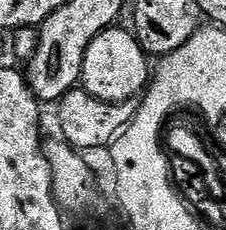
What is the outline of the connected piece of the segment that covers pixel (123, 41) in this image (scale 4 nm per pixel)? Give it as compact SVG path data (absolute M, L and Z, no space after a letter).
M114 25L99 33L91 45L87 45L87 57L83 57L80 86L87 93L99 97L108 103L122 103L128 99L137 99L146 90L151 79L151 63L145 50L137 44L132 30L120 31Z

